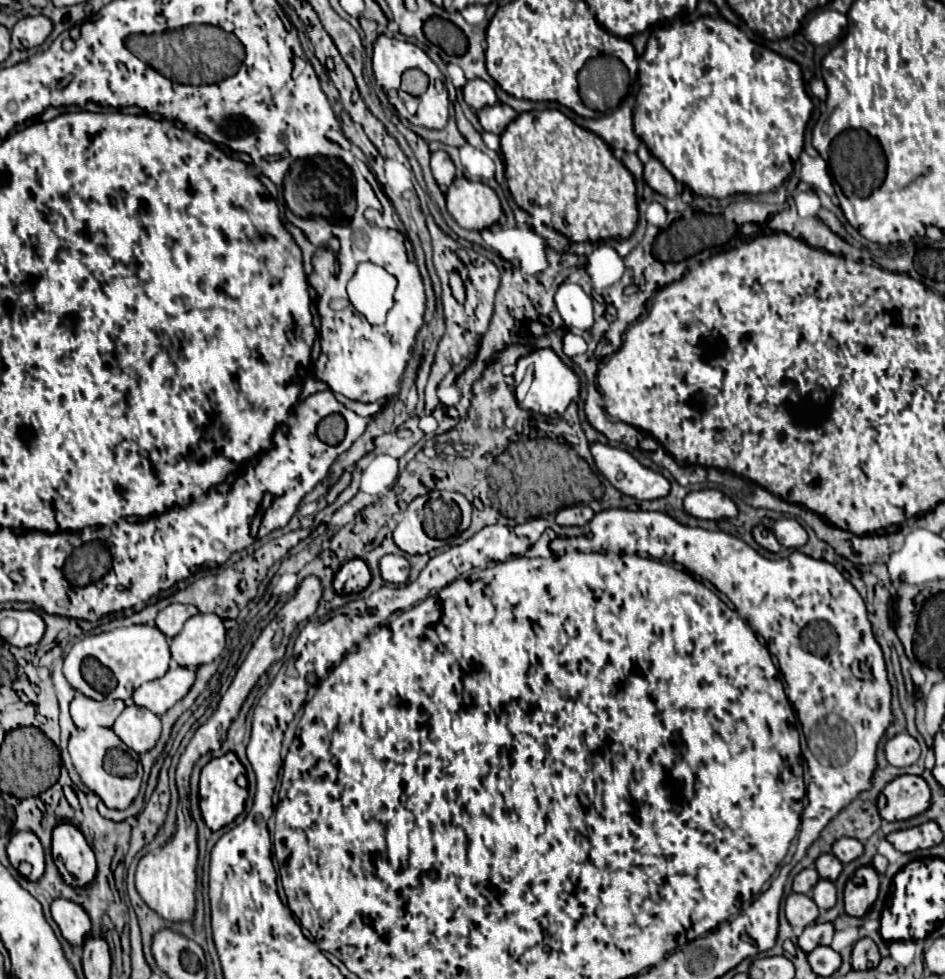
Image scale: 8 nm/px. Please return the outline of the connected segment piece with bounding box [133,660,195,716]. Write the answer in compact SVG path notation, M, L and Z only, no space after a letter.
M171 660L171 666L163 678L145 682L133 692L133 702L135 706L147 708L153 714L161 716L169 708L173 708L181 698L185 698L193 682L195 682L195 672Z

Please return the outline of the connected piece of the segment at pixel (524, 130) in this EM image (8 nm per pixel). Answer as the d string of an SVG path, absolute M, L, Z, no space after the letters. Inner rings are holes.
M543 110L543 112L523 112L523 114L519 114L507 126L507 130L501 134L501 154L503 160L505 160L505 178L507 178L507 186L509 186L509 192L511 192L513 200L517 202L519 208L523 208L531 216L539 218L549 228L561 232L563 236L567 236L573 242L599 242L599 240L611 240L611 238L627 240L633 234L633 230L637 226L637 198L635 198L633 176L627 172L627 168L617 158L613 158L611 150L607 148L607 144L603 144L603 140L599 136L595 136L593 132L583 130L581 126L571 122L563 112L559 112L559 110Z

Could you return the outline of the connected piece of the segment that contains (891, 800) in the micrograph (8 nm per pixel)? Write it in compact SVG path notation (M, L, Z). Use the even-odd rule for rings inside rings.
M897 776L891 780L885 788L883 794L887 796L887 806L879 810L881 818L889 822L897 820L907 820L913 818L929 808L929 786L921 776Z

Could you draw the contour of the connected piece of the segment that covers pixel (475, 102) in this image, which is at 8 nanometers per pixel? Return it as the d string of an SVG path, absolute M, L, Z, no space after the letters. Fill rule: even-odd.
M479 78L469 80L469 82L465 84L465 88L463 88L463 98L465 98L467 106L473 108L473 110L481 110L481 108L485 108L485 106L493 106L493 104L499 102L493 86L489 86L485 80L479 80Z

